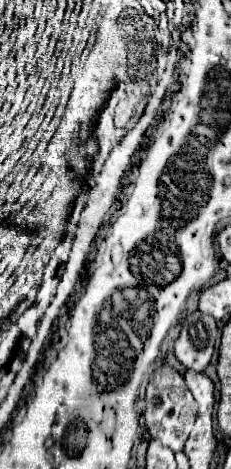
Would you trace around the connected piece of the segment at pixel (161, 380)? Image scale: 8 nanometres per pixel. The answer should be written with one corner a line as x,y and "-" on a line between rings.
164,364
158,366
152,376
150,382
146,386
146,426
152,438
158,438
164,446
168,446
172,452
180,452
184,448
184,442
188,440
190,432
192,432
192,424
196,418
196,400
190,394
190,390
184,384
182,374
178,374
172,366

